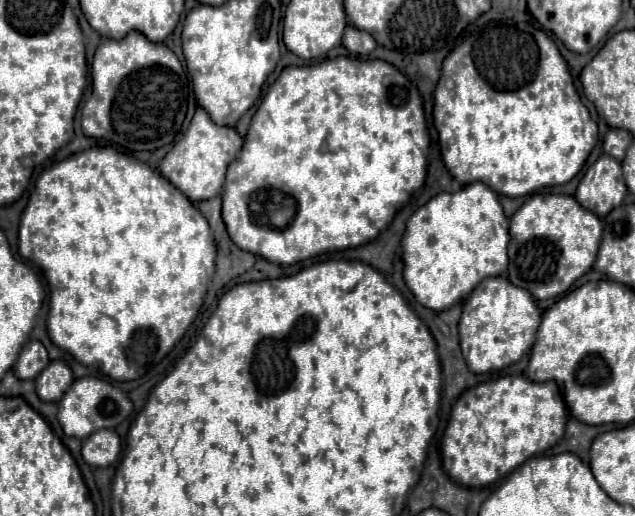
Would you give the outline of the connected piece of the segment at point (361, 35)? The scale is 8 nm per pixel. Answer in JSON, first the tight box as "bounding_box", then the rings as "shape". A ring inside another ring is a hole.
{"bounding_box":[342,26,376,56],"shape":[[[346,26],[342,44],[352,54],[360,54],[360,56],[366,56],[366,54],[370,54],[376,48],[376,40],[366,30],[360,30],[356,26]]]}

